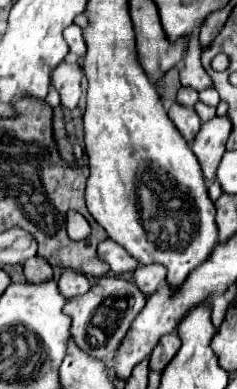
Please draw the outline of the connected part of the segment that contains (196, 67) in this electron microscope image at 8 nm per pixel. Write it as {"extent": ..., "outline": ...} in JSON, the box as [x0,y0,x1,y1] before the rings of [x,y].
{"extent":[180,36,212,90],"outline":[[[192,36],[188,40],[188,50],[186,50],[186,56],[184,56],[184,66],[180,70],[180,80],[182,80],[182,86],[190,86],[194,90],[204,90],[204,88],[210,88],[212,80],[210,76],[204,72],[202,64],[200,64],[200,42],[198,42],[198,36]]]}

